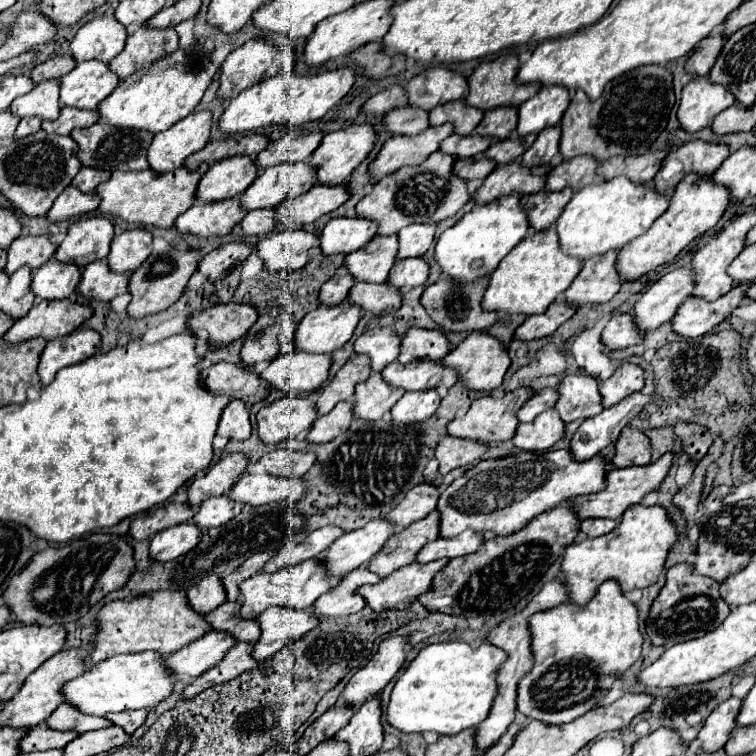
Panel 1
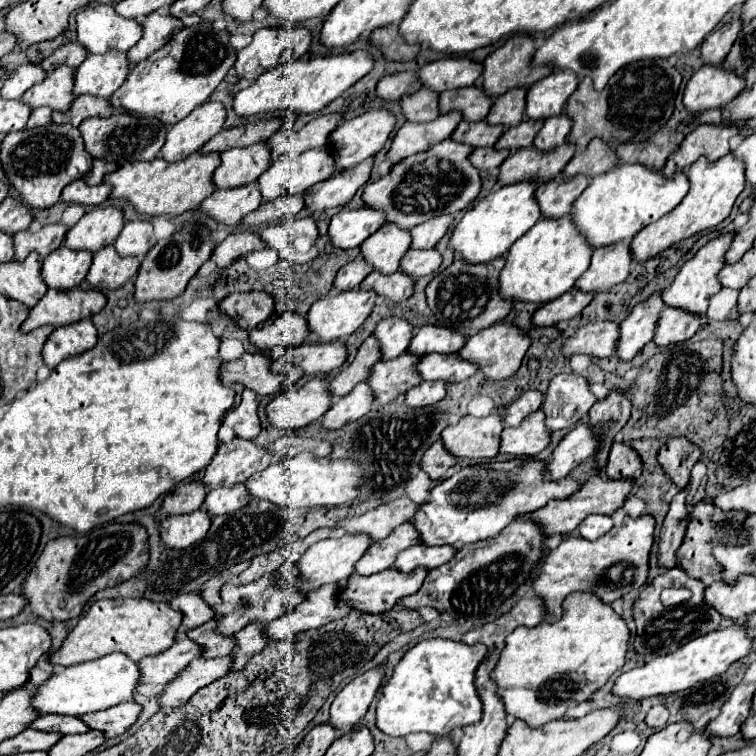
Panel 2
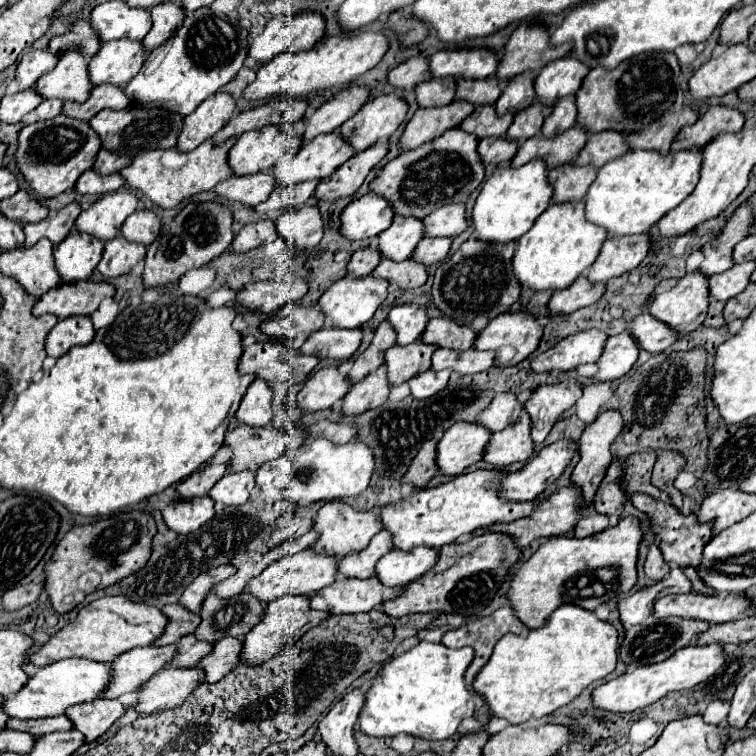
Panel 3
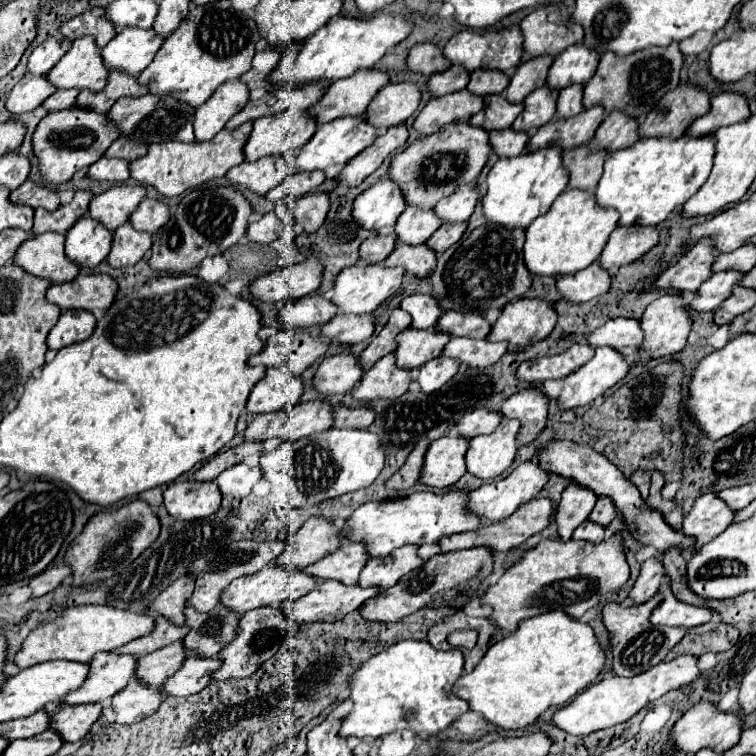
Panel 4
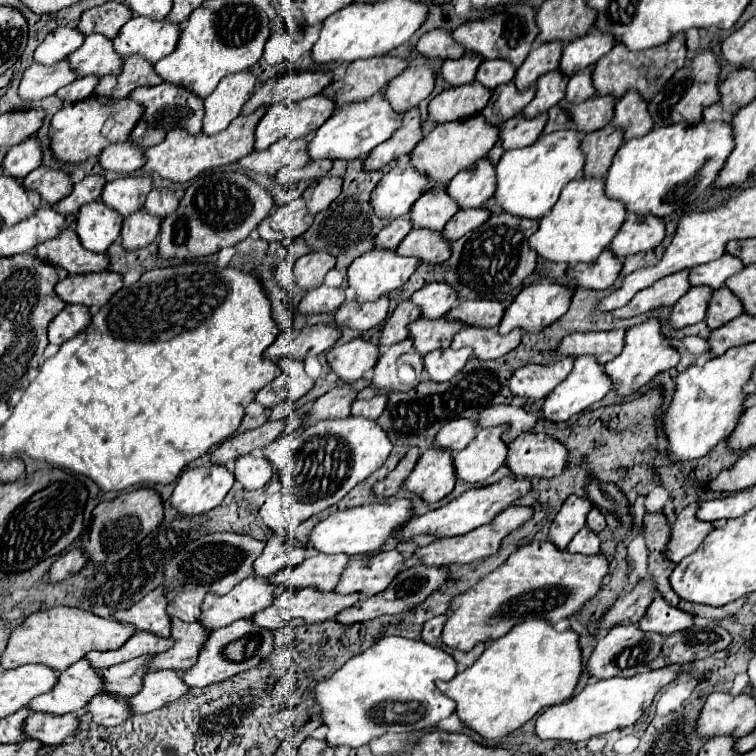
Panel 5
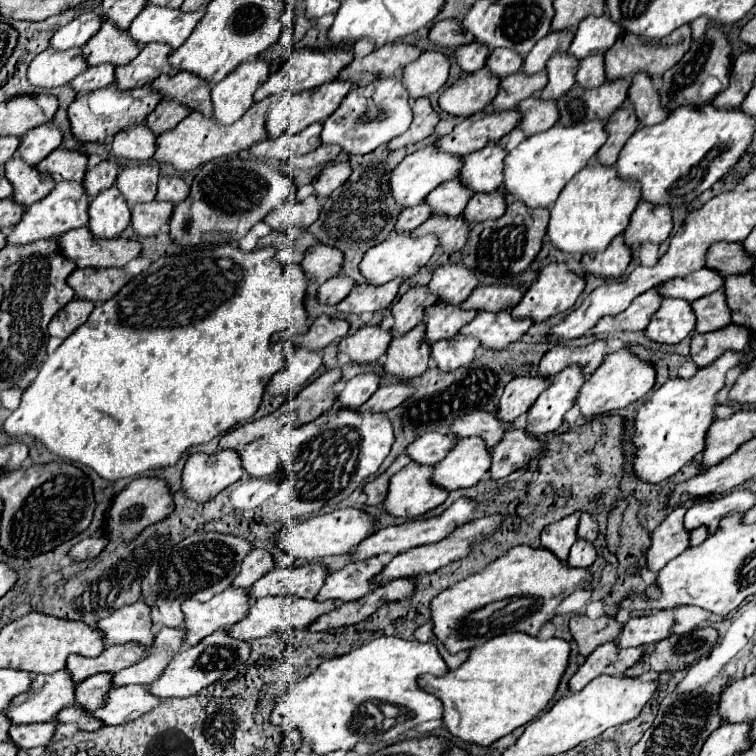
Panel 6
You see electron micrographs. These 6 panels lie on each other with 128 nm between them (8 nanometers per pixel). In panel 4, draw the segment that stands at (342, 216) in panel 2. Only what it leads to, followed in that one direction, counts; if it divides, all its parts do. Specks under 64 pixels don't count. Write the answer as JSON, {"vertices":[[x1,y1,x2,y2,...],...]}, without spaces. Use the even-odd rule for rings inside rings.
{"vertices":[[384,178,364,190,354,204,354,216,356,222,362,224,366,230,382,230,392,228,398,220,398,216,406,208,406,198,402,196,400,186]]}

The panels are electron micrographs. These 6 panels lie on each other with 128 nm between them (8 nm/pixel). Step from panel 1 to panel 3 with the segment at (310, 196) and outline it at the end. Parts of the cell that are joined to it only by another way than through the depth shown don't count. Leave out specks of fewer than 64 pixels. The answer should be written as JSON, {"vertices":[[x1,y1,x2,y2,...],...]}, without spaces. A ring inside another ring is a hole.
{"vertices":[[376,142,370,148,356,152,332,176,318,182,318,186,316,186,318,200,338,200,344,196,352,196,362,186,368,172,386,154,388,154,388,142]]}

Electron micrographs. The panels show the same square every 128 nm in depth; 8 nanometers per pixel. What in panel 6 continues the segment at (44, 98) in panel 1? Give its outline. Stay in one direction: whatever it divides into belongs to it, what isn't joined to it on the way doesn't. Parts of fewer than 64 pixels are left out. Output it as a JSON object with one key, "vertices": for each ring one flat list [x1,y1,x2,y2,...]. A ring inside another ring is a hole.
{"vertices":[[104,22,102,28,86,42,82,54,88,58,90,66,98,64,128,64,138,56,140,44,132,40,126,30,120,30,114,22]]}

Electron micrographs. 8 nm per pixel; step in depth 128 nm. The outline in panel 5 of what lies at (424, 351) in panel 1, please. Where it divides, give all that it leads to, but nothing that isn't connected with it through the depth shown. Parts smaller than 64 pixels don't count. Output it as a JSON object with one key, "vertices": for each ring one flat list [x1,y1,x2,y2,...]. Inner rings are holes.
{"vertices":[[466,300,452,308,452,312,448,312,448,318,464,320,466,324,480,324,486,328,498,326,504,310,506,306,498,300]]}

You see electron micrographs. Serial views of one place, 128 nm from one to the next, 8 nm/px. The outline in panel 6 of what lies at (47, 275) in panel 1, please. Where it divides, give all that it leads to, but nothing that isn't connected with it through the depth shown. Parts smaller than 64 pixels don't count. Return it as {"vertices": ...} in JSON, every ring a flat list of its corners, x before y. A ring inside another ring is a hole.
{"vertices":[[116,186,100,192,90,202,88,228,94,236,116,238,130,224,130,206]]}

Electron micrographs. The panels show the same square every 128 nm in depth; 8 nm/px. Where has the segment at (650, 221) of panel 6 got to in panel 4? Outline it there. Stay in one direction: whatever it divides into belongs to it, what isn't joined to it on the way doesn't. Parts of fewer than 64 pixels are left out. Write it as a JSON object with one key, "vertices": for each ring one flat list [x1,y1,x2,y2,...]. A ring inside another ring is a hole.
{"vertices":[[618,226,612,234,608,244,602,250,600,266,602,268,620,268,624,264,632,264,642,254,658,244,658,230,654,226,648,228,622,228]]}

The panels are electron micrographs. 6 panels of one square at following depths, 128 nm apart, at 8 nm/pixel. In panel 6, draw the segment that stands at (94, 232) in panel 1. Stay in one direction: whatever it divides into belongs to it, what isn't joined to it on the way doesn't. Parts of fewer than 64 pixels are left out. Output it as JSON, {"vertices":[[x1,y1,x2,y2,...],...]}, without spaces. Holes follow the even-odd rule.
{"vertices":[[144,162,138,166,128,166,118,174,116,186,126,196,128,204,152,202,158,192,160,166,156,162]]}

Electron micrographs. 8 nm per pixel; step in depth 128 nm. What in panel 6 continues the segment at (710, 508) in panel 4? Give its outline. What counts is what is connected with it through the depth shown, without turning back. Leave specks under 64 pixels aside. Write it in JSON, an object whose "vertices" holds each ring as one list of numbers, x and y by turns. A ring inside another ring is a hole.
{"vertices":[[676,506,666,520,650,534,650,548,646,550,644,558,638,562,638,566,628,568,626,574,638,574,642,570,648,572,658,572,660,568,664,568,664,564,668,564,668,560,676,558,680,552,684,552,688,548,688,532,684,532,684,512,686,508]]}

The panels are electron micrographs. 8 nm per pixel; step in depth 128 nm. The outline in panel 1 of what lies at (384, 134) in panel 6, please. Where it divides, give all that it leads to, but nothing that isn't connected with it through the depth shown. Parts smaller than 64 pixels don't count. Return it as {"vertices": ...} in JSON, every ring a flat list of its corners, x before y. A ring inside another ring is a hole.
{"vertices":[[306,162,276,164,266,170,250,184,240,196,246,210,274,208,288,198,296,198,308,192,316,184,316,170]]}

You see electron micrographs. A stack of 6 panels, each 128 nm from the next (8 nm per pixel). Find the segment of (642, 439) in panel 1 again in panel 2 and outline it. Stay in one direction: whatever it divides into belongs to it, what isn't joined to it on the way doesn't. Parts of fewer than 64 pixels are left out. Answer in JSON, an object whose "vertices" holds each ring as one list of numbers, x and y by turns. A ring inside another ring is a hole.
{"vertices":[[614,442,612,450,610,450,610,458,608,458,608,466,606,466,606,476,610,480,618,480,618,478,626,478,632,482,640,480,642,474,642,460,640,456,630,448,630,444,624,442]]}

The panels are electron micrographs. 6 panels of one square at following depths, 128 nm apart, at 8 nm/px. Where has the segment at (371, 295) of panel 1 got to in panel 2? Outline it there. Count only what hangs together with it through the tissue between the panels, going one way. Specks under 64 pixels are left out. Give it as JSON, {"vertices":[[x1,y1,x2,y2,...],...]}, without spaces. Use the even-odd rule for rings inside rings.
{"vertices":[[374,270,374,272,370,272,368,278,364,278,360,288,372,288,374,292,378,292,378,296,390,298,394,302,404,302,414,292,414,280,400,270,396,270,394,274,388,274,388,276]]}

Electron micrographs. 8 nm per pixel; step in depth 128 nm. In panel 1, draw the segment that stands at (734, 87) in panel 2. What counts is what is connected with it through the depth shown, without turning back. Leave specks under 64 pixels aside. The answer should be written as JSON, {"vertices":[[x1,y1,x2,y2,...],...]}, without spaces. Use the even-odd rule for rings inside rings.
{"vertices":[[694,78,682,90,682,100,678,108,680,126,686,132,698,132,708,126,716,114,736,102,734,94,708,78]]}

